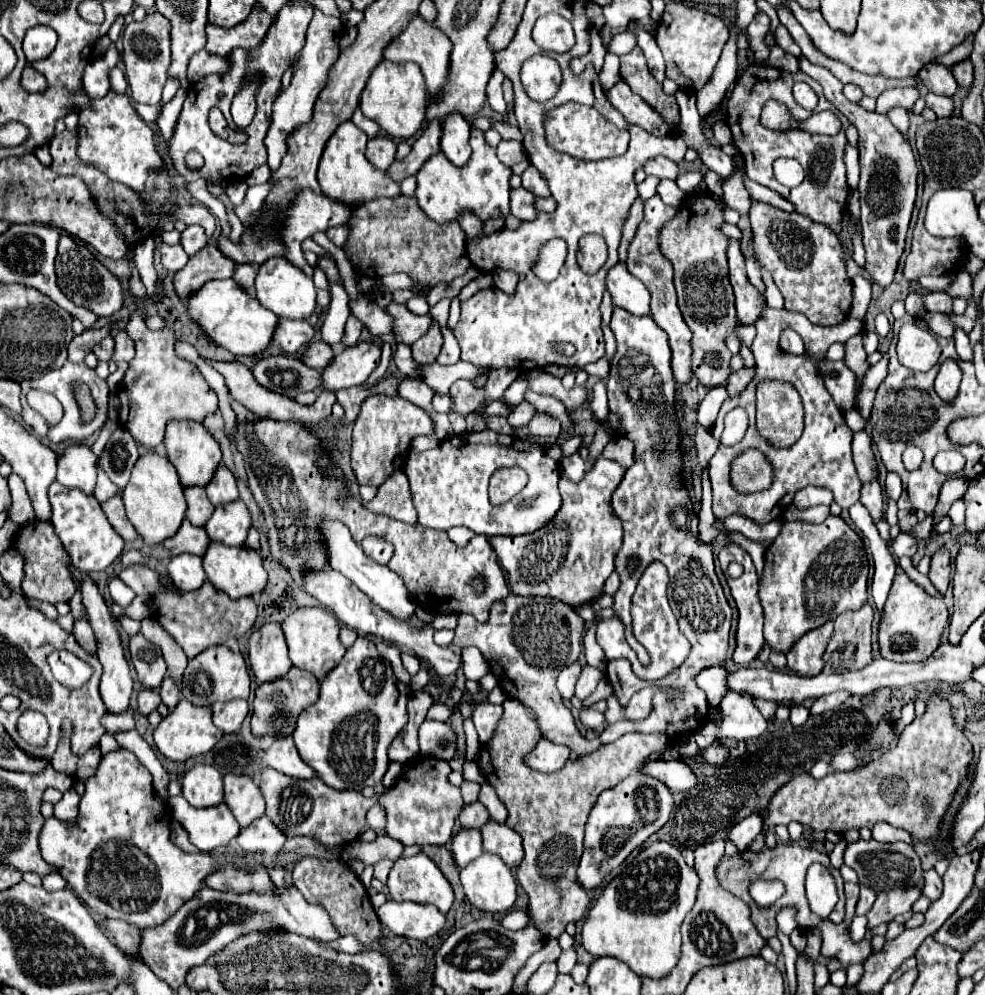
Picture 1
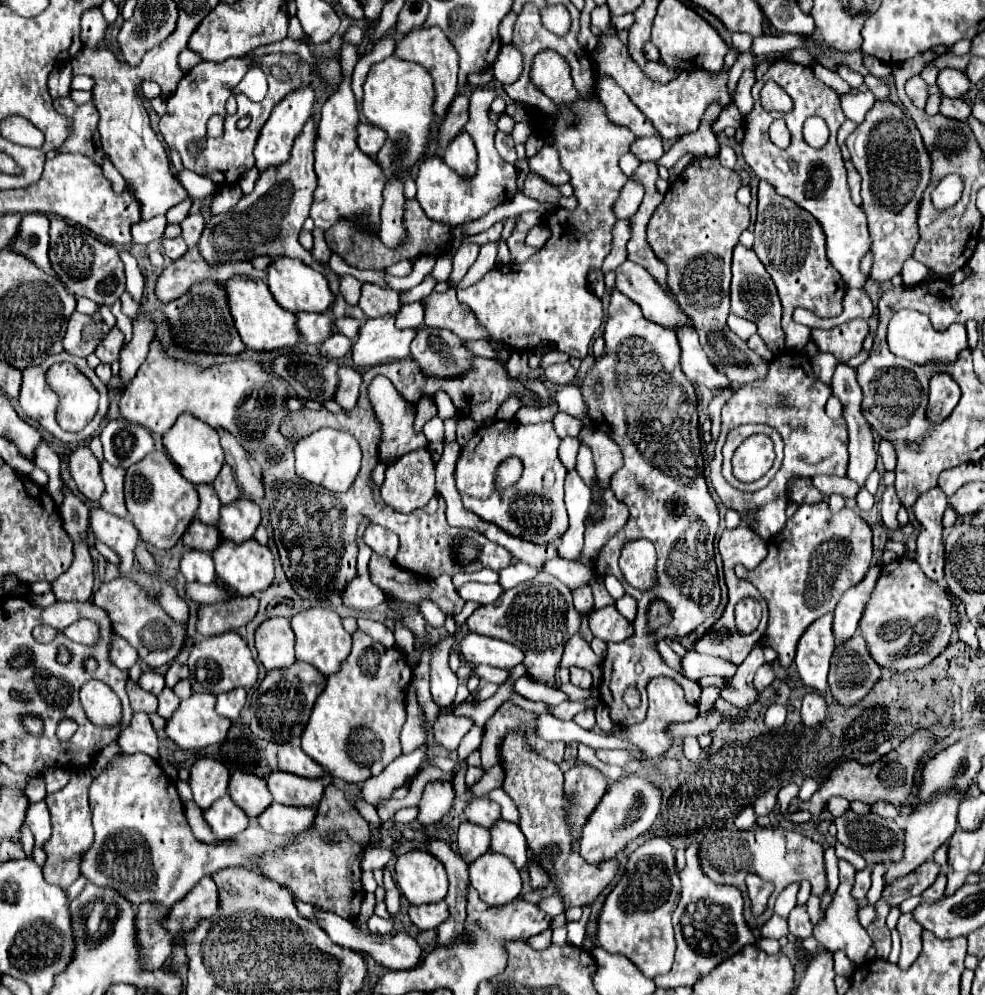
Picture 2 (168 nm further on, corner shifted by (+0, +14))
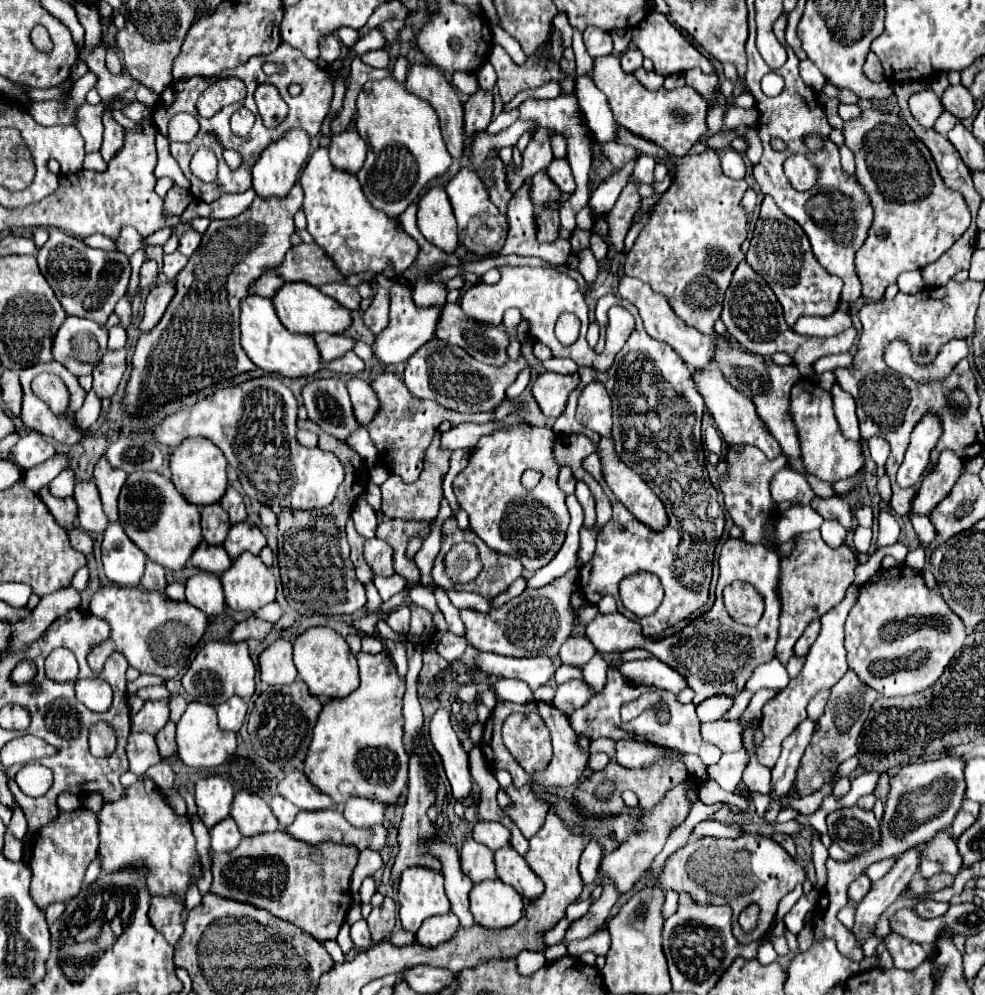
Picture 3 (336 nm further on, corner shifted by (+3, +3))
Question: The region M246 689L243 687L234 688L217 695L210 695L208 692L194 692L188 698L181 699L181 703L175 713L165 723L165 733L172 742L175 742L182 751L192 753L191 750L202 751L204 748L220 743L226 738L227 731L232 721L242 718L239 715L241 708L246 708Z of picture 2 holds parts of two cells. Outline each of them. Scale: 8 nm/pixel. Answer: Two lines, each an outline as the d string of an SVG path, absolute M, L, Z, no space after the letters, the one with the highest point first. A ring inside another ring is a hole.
M243 687L234 688L227 692L222 692L216 695L216 706L218 716L224 716L229 721L237 721L242 718L239 715L241 708L246 708L246 689Z
M194 692L188 698L181 699L181 703L175 713L165 723L165 733L172 742L175 742L182 751L192 753L191 750L202 751L204 748L220 743L226 738L227 731L232 721L218 716L215 710L216 695L208 692Z

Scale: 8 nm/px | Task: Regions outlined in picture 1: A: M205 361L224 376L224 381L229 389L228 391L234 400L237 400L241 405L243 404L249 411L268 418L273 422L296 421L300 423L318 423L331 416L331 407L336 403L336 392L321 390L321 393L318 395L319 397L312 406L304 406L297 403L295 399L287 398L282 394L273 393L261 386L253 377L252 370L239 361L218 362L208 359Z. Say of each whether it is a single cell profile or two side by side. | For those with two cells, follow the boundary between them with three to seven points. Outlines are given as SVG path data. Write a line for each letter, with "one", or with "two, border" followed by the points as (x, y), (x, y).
A: one

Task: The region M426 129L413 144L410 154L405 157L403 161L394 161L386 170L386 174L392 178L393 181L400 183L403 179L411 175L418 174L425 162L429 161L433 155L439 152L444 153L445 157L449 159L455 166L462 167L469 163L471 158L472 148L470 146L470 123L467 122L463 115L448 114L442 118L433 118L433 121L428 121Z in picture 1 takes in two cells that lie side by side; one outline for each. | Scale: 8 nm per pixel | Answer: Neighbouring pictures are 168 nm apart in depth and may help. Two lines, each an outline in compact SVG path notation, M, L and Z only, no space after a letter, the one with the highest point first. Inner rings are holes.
M457 113L442 117L442 125L441 153L455 166L466 166L472 153L469 143L471 124Z
M433 118L433 121L428 121L427 124L424 132L413 144L410 154L403 161L394 161L386 170L386 174L393 181L400 183L408 176L418 174L429 158L441 152L442 118Z

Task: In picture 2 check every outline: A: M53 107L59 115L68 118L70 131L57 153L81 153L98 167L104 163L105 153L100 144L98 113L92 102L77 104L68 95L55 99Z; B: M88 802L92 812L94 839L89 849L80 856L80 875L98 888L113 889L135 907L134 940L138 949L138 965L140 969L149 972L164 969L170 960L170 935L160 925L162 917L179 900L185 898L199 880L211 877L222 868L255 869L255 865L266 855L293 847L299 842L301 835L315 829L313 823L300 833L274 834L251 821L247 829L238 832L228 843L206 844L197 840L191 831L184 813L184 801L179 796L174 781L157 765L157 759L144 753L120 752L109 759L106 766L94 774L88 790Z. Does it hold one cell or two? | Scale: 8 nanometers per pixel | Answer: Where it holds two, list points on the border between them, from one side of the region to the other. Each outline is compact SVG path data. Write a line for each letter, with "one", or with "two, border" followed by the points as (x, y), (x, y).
A: one
B: two, border (135, 908), (142, 902), (150, 902), (160, 906), (165, 911)

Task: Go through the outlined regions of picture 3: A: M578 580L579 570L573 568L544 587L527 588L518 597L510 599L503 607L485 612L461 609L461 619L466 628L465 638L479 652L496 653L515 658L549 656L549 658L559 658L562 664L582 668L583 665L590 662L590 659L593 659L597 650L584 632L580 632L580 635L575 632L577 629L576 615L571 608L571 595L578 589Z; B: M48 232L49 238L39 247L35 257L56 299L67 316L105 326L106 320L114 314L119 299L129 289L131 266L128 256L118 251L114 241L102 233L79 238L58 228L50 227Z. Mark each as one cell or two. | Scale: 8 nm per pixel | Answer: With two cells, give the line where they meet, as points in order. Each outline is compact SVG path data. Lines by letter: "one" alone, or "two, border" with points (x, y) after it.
A: two, border (575, 632), (559, 647), (557, 657)
B: two, border (81, 238), (85, 244), (93, 248), (117, 250)

